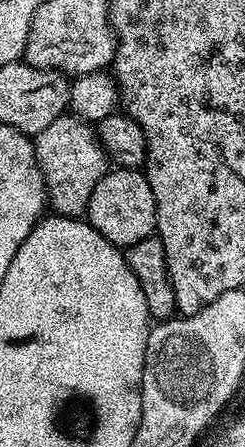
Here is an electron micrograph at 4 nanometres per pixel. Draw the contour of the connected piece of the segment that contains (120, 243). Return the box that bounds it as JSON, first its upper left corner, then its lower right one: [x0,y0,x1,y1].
[85,167,156,249]

